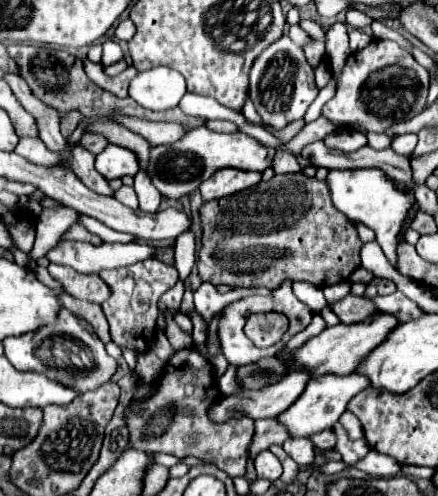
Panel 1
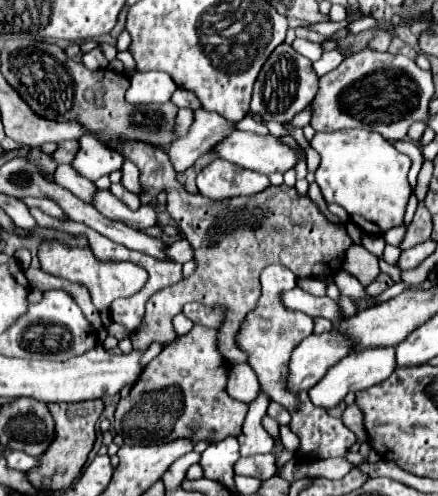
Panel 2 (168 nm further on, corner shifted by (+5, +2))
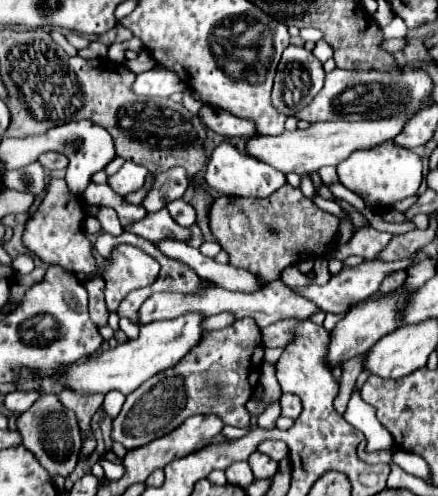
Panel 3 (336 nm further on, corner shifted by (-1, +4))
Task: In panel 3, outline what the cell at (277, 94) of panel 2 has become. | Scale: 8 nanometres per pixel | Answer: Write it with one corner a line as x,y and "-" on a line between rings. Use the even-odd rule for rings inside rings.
287,46
281,62
275,72
275,82
273,82
273,92
271,92
271,104
285,116
293,116
295,112
303,110
307,104
313,102
317,92
323,88
323,78
325,70
323,64
303,46

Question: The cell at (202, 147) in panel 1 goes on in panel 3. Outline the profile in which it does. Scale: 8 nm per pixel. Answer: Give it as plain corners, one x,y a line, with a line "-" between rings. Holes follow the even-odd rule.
399,114
397,118
381,118
381,120
363,120
363,122
345,122
345,120
337,120
337,122
317,122
311,124
307,130
293,130
293,132
283,132
279,136
263,136
257,134
253,138
247,140
245,144
245,152
261,162
271,164
273,168
277,168
283,174
295,172
299,176
309,174
311,170
321,170
323,166
337,166
343,158
347,158
347,154
351,154
351,150
359,150
359,146
377,146
379,142
385,142
387,138
395,138
405,122
411,118
413,114

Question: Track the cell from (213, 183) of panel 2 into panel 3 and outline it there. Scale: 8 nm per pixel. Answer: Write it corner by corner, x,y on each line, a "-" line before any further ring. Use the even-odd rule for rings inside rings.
223,142
211,154
211,160
209,160
207,170
205,170
205,182
209,184
209,188
217,190
219,194
267,198
285,184
285,176
279,174
279,170
275,170
273,166
267,166
267,164
247,156
247,154
241,154
233,144

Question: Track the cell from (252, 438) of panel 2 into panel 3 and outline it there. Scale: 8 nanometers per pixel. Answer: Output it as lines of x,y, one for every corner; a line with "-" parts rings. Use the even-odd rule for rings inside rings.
263,440
263,442
257,446
257,450
259,450
261,454
267,454
269,458
273,458
273,460
277,460
277,462
289,454
287,444
281,442
281,440

